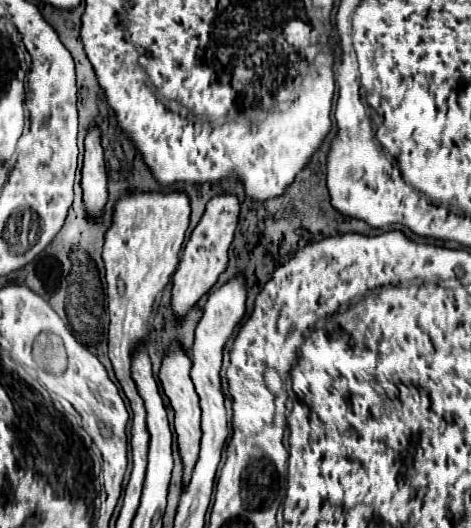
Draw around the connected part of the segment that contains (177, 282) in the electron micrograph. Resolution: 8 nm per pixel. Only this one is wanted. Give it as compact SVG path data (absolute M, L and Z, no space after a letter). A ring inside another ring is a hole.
M220 193L208 201L200 223L192 231L192 235L190 235L190 239L182 251L180 265L178 265L176 273L172 275L172 281L174 281L172 307L174 307L176 315L184 315L190 307L194 307L196 301L204 293L210 291L210 287L216 283L218 275L226 269L228 247L234 239L238 217L240 217L240 203L238 203L238 197L234 193Z

